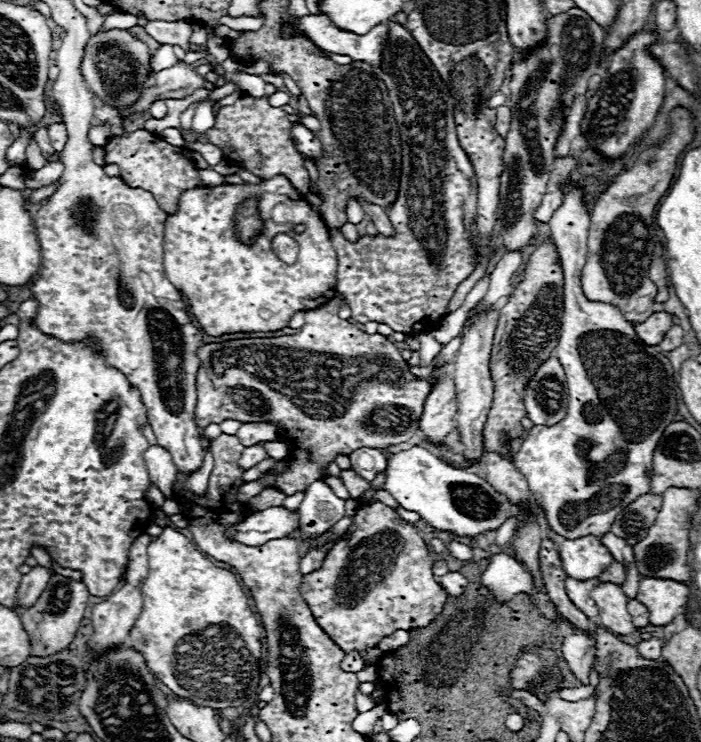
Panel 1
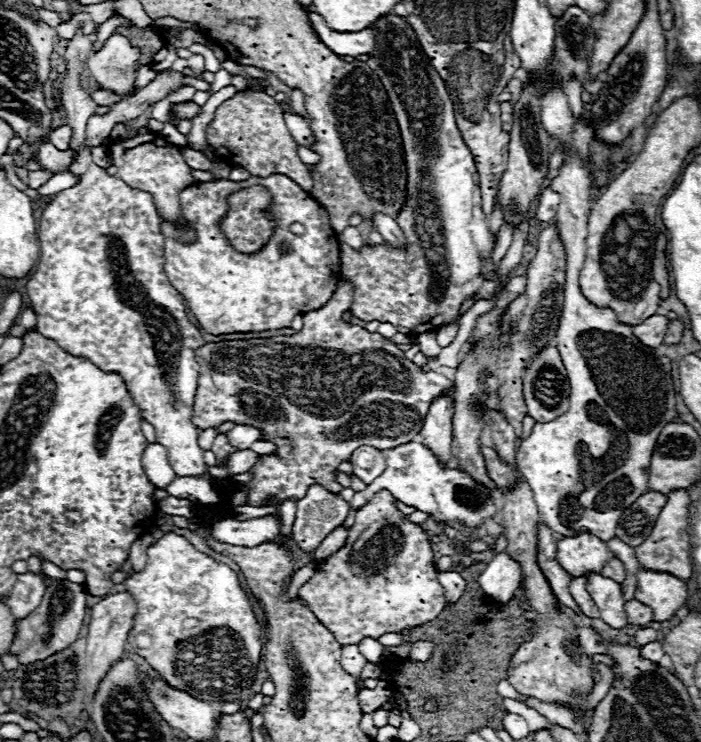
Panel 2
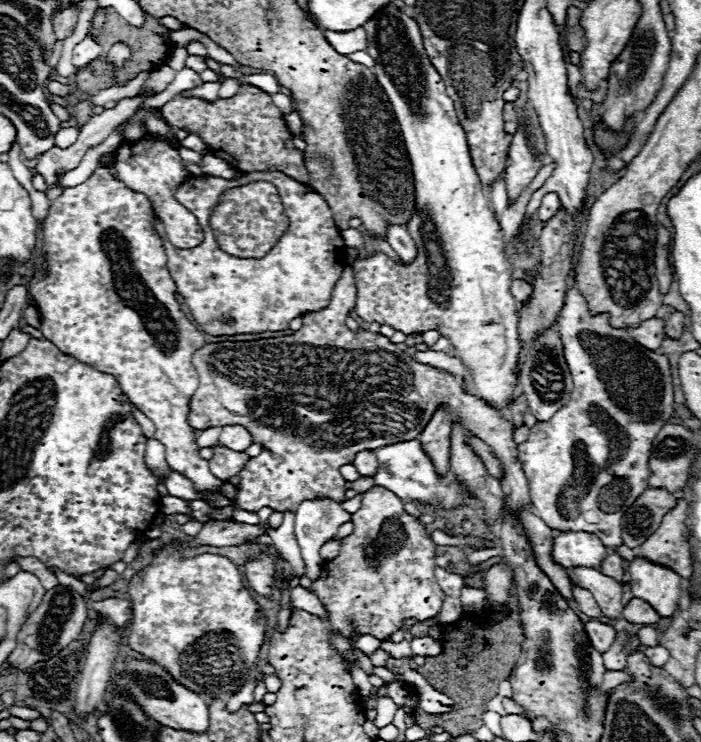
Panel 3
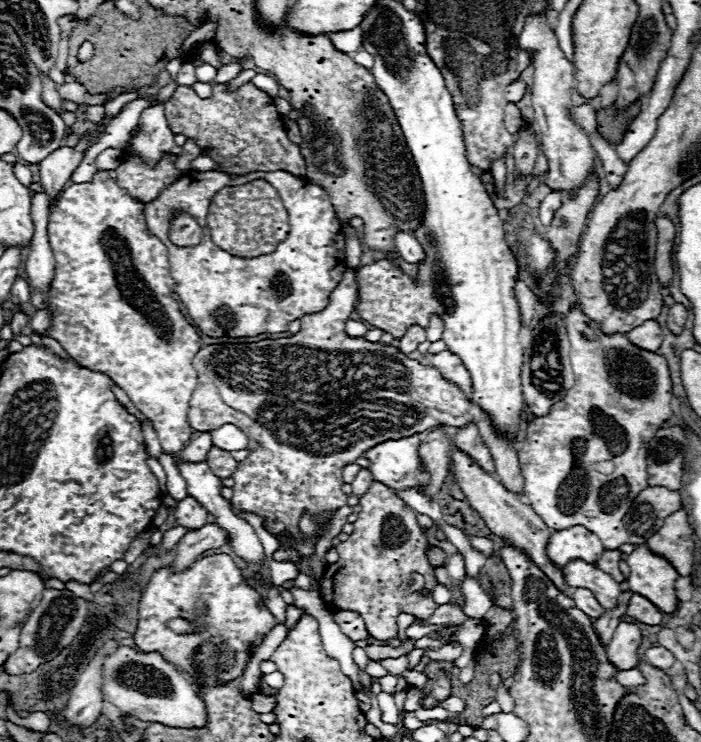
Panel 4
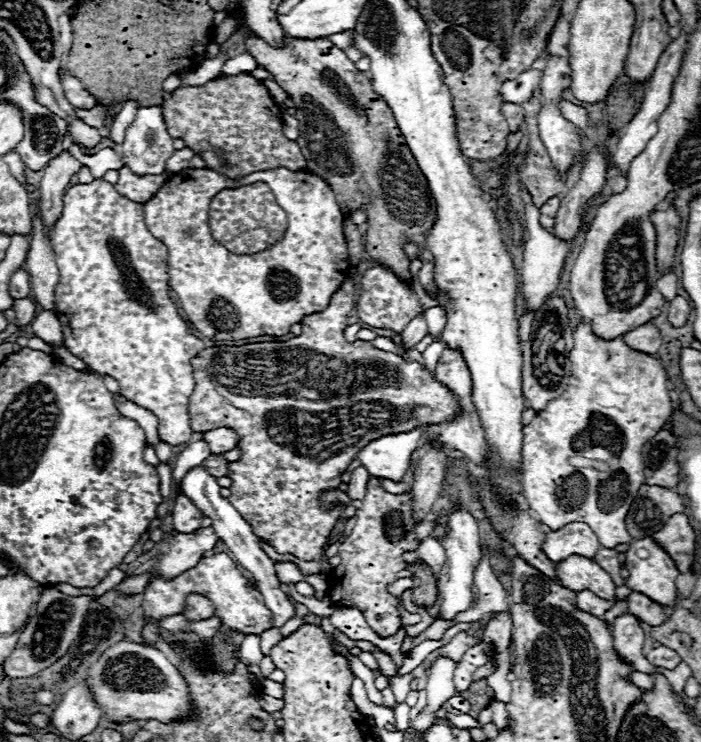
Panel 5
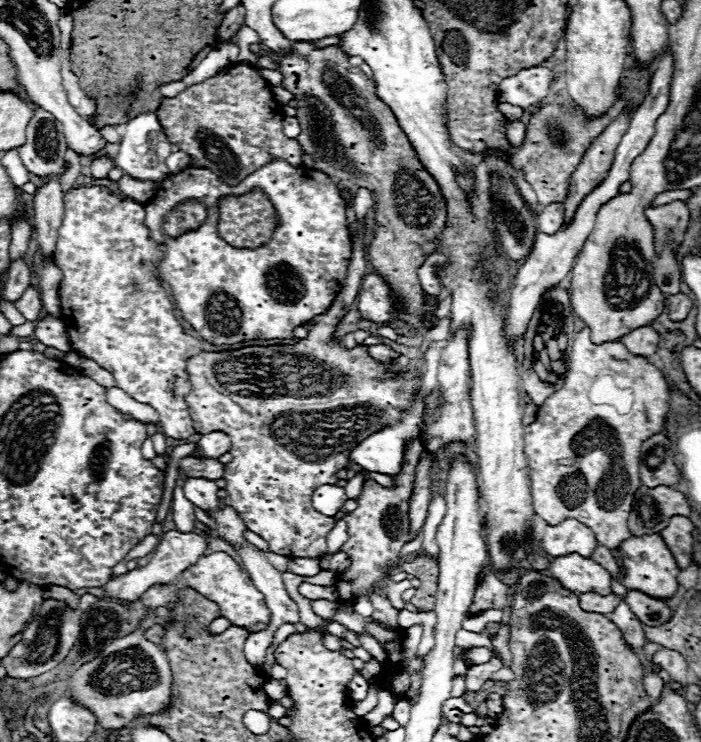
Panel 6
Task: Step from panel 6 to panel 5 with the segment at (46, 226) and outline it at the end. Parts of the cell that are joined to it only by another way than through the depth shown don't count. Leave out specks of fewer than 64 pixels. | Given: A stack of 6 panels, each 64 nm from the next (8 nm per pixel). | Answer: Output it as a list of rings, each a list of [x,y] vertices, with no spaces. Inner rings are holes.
[[[68,150],[60,152],[56,158],[52,158],[44,166],[44,170],[42,170],[44,176],[42,176],[42,182],[38,186],[38,194],[42,198],[40,214],[42,214],[48,228],[60,218],[64,190],[66,190],[70,178],[78,170],[80,170],[80,162],[74,160],[74,156]]]

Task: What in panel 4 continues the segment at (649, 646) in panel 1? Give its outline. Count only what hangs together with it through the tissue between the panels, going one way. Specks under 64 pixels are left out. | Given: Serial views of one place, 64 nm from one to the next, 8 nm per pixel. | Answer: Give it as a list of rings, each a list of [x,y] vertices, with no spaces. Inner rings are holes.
[[[664,646],[648,648],[648,650],[644,652],[644,658],[646,658],[652,666],[662,668],[662,670],[666,670],[666,668],[670,668],[670,666],[674,664],[674,656],[672,656],[672,652],[668,652]]]

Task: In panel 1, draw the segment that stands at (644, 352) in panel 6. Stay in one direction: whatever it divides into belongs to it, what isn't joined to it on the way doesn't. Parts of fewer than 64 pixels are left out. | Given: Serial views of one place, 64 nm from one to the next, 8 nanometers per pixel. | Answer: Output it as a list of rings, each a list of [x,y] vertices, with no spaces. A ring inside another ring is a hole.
[[[654,312],[644,322],[636,324],[634,328],[636,328],[636,334],[640,336],[640,340],[656,346],[664,338],[664,332],[668,332],[668,328],[674,324],[672,320],[674,320],[674,316],[668,312]]]

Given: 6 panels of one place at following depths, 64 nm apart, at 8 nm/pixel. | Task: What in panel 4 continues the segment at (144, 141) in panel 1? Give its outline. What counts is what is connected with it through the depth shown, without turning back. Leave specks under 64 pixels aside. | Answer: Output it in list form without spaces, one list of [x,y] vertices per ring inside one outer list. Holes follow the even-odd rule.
[[[124,154],[124,160],[116,168],[116,182],[138,200],[152,202],[164,188],[174,184],[184,174],[174,166],[176,158],[176,154],[164,154],[152,168],[140,156]],[[176,212],[170,222],[170,240],[176,246],[196,246],[204,238],[204,228],[198,226],[198,222],[186,214]]]

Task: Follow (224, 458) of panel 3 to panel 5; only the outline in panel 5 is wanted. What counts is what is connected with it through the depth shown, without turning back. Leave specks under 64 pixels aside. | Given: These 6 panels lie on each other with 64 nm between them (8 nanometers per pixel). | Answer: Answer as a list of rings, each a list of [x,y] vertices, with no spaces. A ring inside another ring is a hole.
[[[210,454],[200,466],[204,466],[212,476],[220,478],[220,476],[226,476],[228,474],[228,464],[230,462],[224,460],[224,454]]]

